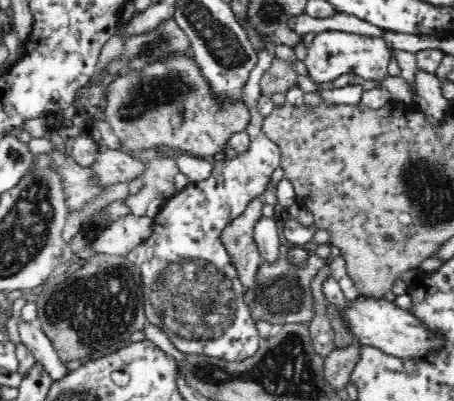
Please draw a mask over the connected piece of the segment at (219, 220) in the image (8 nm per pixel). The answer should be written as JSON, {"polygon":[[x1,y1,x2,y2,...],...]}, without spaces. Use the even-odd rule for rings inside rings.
{"polygon":[[260,46,256,64,241,88,241,99,249,108,251,116,245,128,250,138,248,153,239,154,226,162,217,161,210,178,190,183,172,197,165,199,160,212,153,219,152,234,127,256,127,259,140,271,143,295,146,297,143,302,144,313,148,323,162,330,183,355,205,355,239,361,255,353,257,340,260,339,251,306,245,298,246,288,240,280,238,269,234,266,232,255,225,248,221,237,228,224,240,218,248,208,248,204,264,192,266,182,270,182,273,172,280,167,279,146,262,131,264,117,260,115,256,106,258,99,263,95,261,80,266,76,265,72,270,68,272,58,274,59,274,54,270,52,270,48]]}

